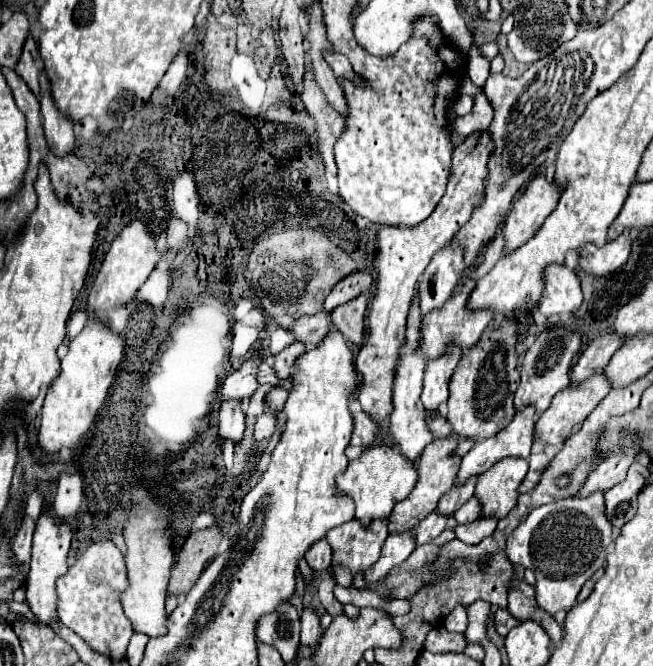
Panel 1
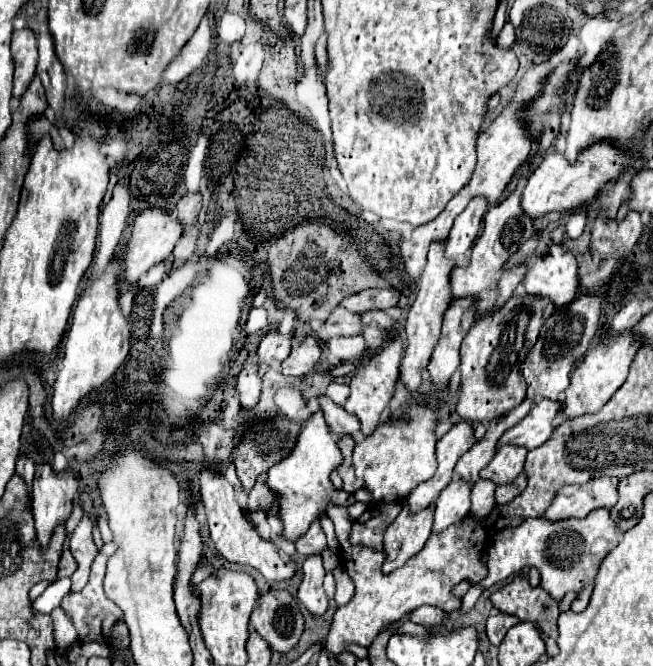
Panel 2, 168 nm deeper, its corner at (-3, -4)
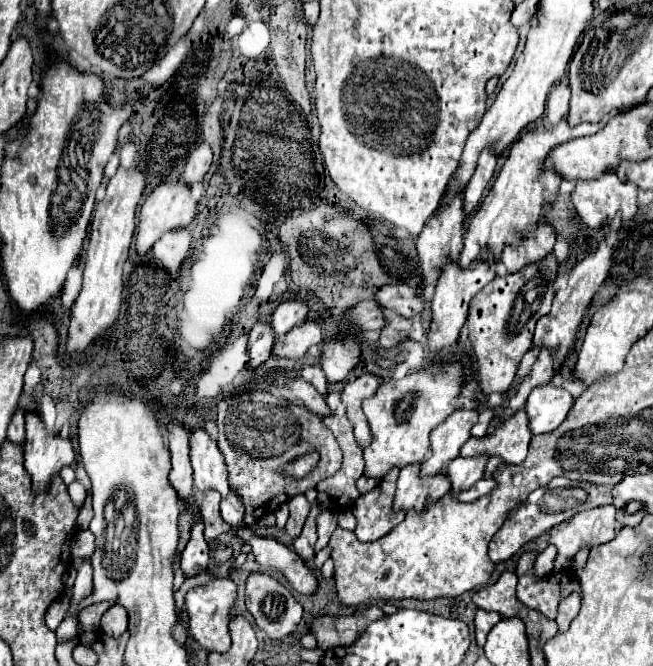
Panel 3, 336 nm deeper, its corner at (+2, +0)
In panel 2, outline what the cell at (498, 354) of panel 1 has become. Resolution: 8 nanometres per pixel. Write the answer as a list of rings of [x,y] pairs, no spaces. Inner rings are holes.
[[[512,296],[510,302],[500,306],[498,310],[492,310],[486,316],[476,318],[476,322],[470,326],[464,342],[462,342],[462,362],[460,362],[460,372],[462,372],[462,390],[460,390],[460,400],[458,400],[458,416],[468,422],[490,422],[500,416],[506,416],[522,398],[526,396],[526,380],[522,378],[520,364],[526,360],[526,354],[530,352],[530,346],[538,340],[540,328],[544,324],[544,298],[540,296]]]

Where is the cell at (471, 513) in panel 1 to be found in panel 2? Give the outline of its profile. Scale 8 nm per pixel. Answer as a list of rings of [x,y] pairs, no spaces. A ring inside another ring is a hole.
[[[478,480],[474,484],[474,490],[472,490],[472,514],[482,518],[490,512],[490,508],[494,508],[494,488],[496,484],[492,480]]]

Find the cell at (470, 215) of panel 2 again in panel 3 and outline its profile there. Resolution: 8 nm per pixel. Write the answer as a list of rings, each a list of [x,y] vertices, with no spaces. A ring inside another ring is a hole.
[[[485,150],[481,154],[481,158],[479,158],[479,164],[477,164],[477,170],[475,170],[473,178],[469,180],[469,184],[467,184],[465,192],[463,192],[463,214],[465,216],[469,216],[475,210],[475,206],[479,204],[489,180],[493,178],[495,164],[497,164],[497,160],[493,158],[493,154]]]

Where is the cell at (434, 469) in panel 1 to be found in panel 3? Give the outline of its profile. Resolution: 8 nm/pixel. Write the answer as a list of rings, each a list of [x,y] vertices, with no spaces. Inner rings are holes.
[[[455,410],[431,432],[431,456],[421,464],[421,478],[441,474],[445,466],[459,456],[461,446],[471,436],[471,426],[477,422],[477,416],[477,410]]]

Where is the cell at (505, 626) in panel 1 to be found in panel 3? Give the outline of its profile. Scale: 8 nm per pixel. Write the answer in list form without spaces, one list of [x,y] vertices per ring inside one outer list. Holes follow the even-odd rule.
[[[477,610],[475,616],[475,640],[479,646],[485,644],[485,638],[489,634],[489,630],[501,620],[501,616],[497,612],[487,612],[487,610]]]

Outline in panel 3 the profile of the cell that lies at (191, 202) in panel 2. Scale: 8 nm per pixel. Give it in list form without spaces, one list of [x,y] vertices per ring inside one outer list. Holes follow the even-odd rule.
[[[201,144],[197,150],[193,150],[193,154],[189,156],[187,160],[187,166],[185,166],[185,172],[183,172],[182,180],[193,188],[195,184],[199,184],[203,180],[203,176],[207,174],[209,166],[211,166],[211,148],[207,144]]]

